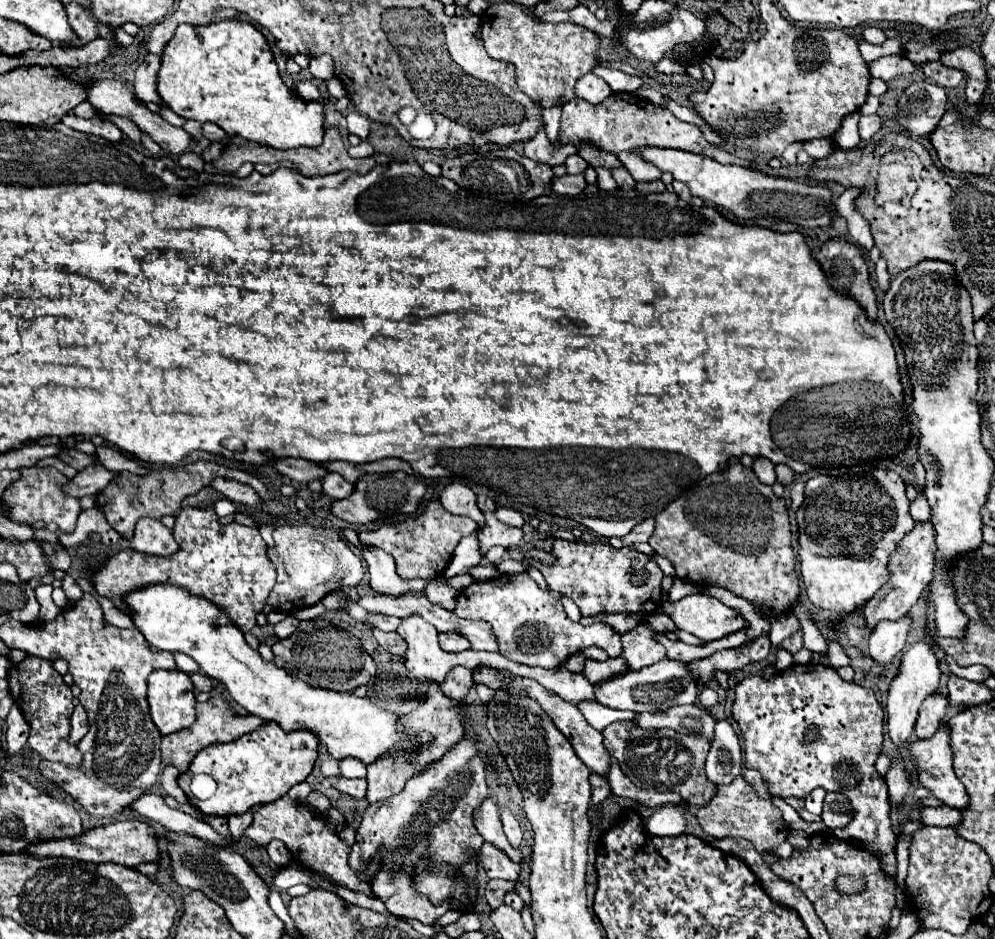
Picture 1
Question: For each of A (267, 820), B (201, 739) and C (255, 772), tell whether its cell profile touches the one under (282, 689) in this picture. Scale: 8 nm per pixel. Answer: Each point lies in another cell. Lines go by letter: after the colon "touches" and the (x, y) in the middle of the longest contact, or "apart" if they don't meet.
A: apart
B: touches (258, 717)
C: touches (294, 731)

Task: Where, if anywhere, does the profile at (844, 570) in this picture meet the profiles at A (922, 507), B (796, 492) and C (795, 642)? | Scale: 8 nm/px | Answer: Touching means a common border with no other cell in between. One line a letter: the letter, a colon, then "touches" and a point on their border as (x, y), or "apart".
A: touches (910, 514)
B: touches (803, 497)
C: apart

